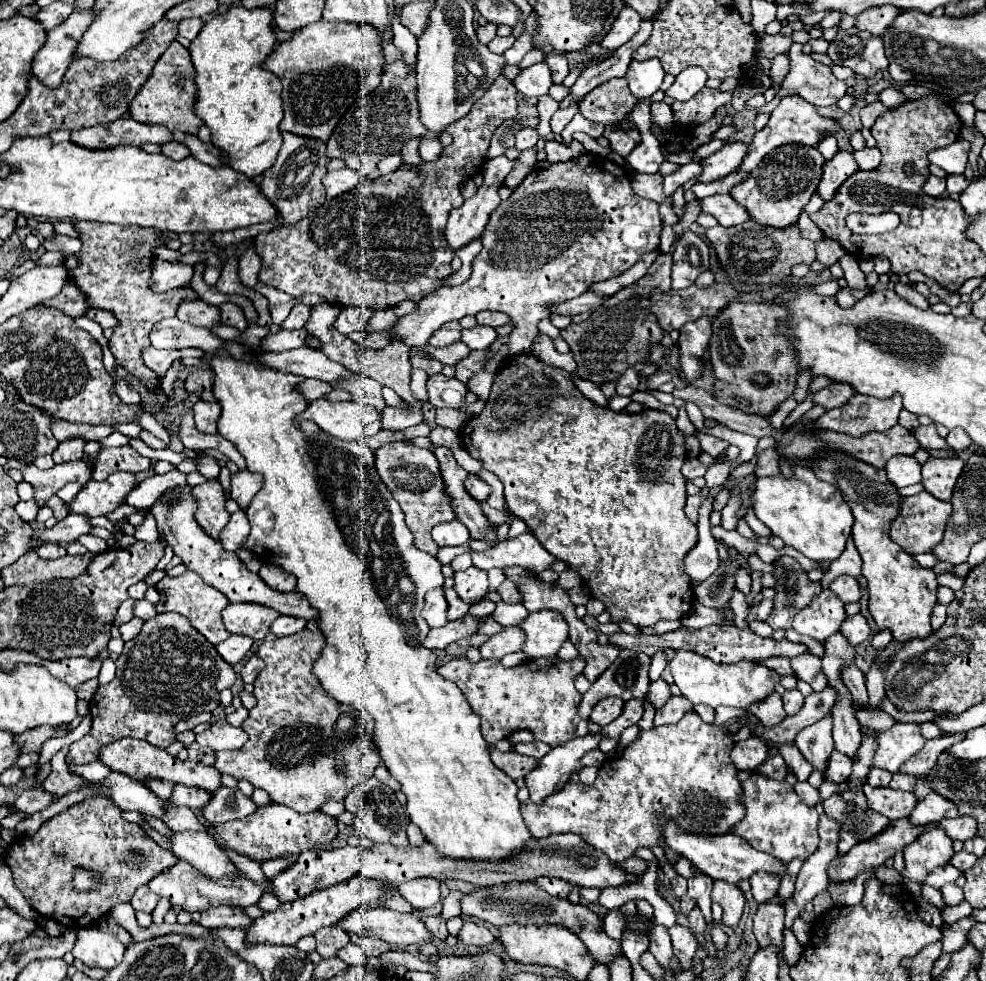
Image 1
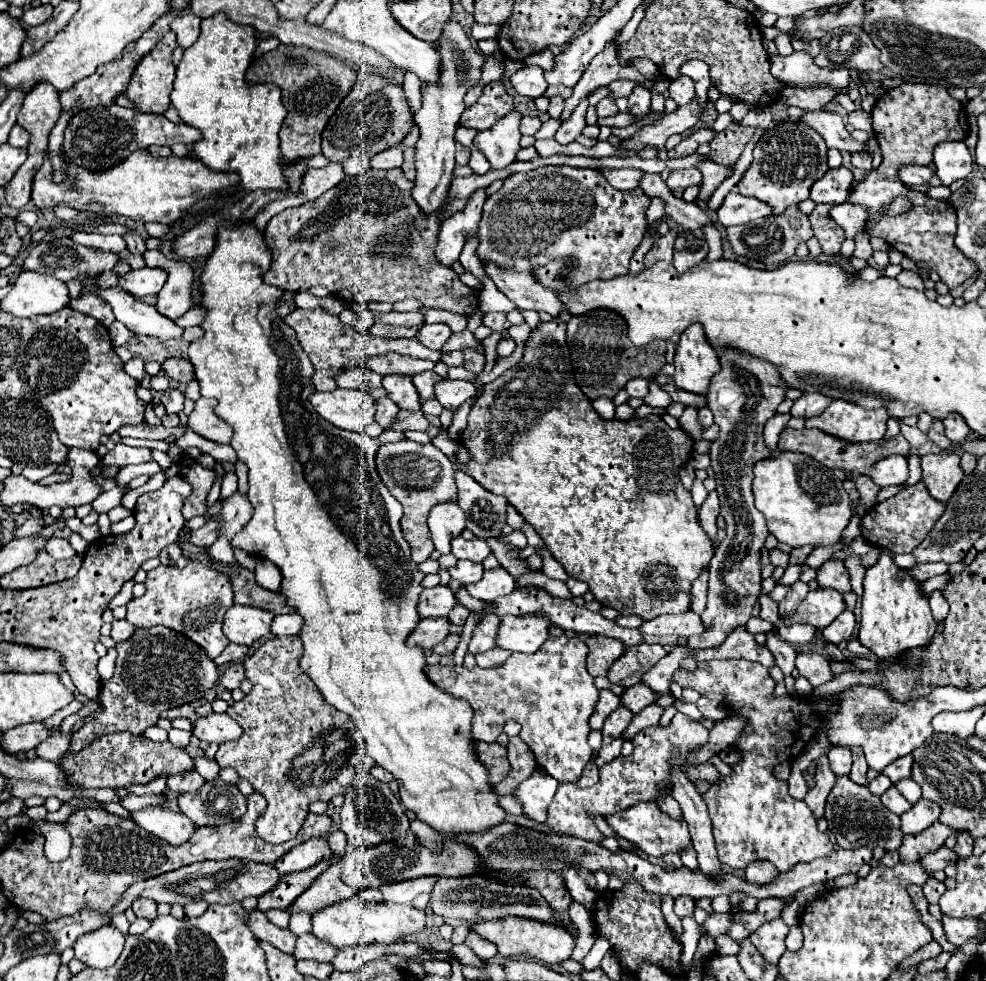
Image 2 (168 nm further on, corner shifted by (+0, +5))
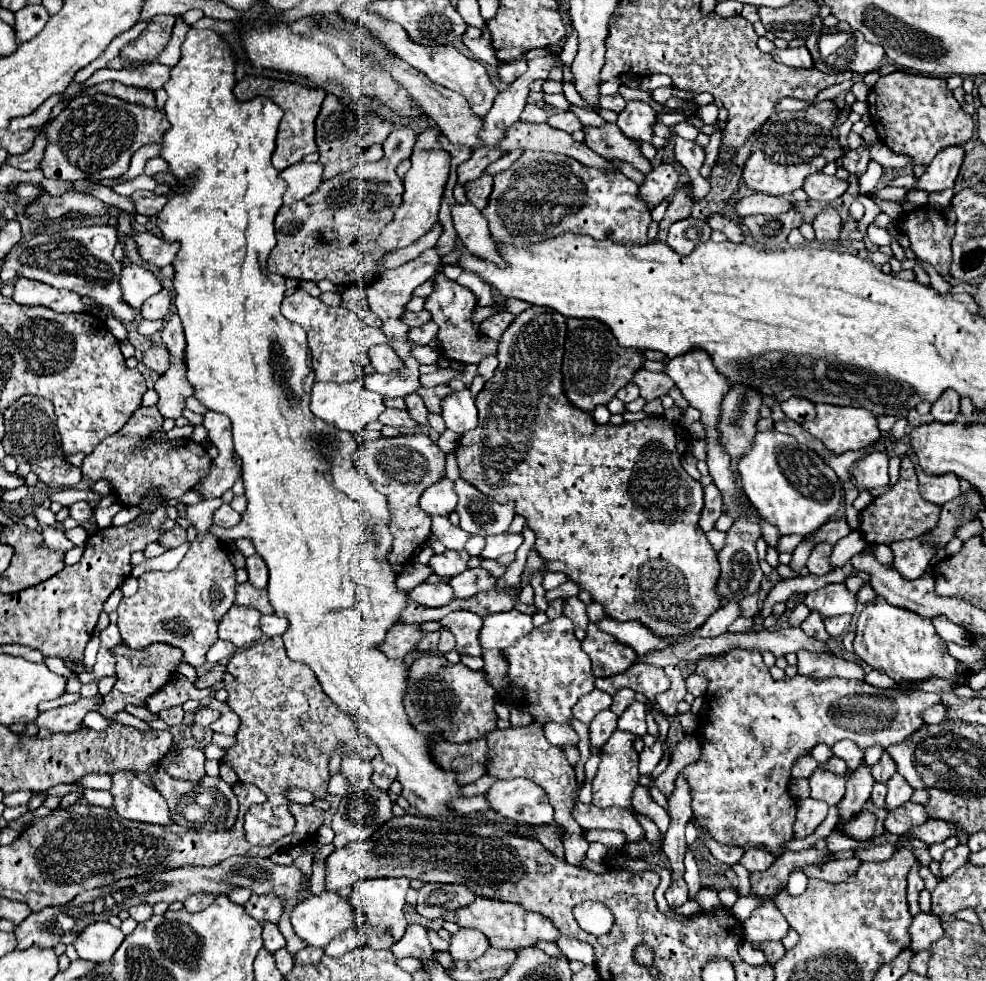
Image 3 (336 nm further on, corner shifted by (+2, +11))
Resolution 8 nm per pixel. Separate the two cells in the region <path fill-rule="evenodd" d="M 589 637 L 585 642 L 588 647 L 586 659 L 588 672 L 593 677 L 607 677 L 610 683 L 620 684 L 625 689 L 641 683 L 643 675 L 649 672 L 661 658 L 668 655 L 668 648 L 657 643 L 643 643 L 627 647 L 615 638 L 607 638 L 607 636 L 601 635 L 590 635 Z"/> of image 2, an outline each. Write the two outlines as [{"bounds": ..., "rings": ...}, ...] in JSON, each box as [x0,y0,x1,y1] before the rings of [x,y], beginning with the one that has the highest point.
[{"bounds":[585,635,627,677],"rings":[[[590,635],[589,637],[585,642],[588,647],[587,670],[593,677],[607,677],[607,671],[619,656],[626,653],[627,646],[607,636]]]},{"bounds":[607,643,668,689],"rings":[[[657,643],[627,647],[626,653],[619,656],[607,671],[607,680],[616,685],[620,684],[625,689],[634,687],[635,684],[641,683],[645,673],[667,655],[668,648]]]}]

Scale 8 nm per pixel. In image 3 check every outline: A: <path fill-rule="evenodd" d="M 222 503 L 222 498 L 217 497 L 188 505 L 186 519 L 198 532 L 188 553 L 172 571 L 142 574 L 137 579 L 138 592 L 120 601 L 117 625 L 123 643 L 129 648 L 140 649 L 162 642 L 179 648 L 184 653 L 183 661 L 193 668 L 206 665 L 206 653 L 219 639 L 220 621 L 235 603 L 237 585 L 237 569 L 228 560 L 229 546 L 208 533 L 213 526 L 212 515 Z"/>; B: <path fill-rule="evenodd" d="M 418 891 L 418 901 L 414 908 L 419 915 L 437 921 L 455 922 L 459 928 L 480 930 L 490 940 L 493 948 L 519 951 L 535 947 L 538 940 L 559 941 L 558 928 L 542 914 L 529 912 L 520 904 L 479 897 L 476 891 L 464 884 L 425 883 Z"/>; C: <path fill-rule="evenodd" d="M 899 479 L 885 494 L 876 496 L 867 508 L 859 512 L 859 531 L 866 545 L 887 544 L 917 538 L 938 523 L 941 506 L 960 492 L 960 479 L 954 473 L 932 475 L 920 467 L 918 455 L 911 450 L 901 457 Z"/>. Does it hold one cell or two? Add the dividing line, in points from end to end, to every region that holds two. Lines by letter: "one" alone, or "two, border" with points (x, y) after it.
A: one
B: two, border (478, 896), (467, 905), (449, 910), (442, 917), (442, 920)
C: two, border (907, 454), (916, 470), (919, 492), (926, 499), (940, 506)

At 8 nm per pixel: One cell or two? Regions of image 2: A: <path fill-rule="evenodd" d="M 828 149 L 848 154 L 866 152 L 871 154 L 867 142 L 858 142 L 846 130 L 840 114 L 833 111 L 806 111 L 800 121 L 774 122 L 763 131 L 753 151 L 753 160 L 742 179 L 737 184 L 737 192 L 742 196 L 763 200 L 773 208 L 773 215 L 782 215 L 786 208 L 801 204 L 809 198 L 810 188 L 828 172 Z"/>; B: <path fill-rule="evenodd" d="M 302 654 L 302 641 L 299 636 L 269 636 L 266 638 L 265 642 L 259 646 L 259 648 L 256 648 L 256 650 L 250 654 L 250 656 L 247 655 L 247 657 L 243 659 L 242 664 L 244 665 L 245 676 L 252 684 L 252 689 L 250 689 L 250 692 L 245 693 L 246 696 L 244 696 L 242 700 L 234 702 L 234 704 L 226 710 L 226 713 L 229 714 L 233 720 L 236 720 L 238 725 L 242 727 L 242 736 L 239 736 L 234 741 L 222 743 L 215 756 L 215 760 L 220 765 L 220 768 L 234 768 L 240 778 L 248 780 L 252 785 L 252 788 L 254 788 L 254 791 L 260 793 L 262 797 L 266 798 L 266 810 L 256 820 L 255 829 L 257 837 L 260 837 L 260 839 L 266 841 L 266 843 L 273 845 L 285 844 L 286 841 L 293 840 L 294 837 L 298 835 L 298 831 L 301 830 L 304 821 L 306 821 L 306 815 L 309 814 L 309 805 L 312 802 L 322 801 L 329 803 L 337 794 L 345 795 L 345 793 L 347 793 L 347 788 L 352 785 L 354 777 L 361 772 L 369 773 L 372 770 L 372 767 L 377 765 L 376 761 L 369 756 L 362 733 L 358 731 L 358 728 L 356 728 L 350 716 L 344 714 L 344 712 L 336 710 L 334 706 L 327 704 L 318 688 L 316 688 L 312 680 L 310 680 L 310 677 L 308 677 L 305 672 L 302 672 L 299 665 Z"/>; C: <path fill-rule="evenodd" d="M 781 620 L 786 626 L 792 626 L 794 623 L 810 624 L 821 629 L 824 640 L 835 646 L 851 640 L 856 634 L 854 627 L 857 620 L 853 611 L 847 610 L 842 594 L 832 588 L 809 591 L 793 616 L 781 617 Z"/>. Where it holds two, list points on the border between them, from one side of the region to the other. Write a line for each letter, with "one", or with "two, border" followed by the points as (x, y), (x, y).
A: two, border (799, 121), (810, 126), (829, 148)
B: one
C: two, border (846, 609), (833, 620), (821, 629)

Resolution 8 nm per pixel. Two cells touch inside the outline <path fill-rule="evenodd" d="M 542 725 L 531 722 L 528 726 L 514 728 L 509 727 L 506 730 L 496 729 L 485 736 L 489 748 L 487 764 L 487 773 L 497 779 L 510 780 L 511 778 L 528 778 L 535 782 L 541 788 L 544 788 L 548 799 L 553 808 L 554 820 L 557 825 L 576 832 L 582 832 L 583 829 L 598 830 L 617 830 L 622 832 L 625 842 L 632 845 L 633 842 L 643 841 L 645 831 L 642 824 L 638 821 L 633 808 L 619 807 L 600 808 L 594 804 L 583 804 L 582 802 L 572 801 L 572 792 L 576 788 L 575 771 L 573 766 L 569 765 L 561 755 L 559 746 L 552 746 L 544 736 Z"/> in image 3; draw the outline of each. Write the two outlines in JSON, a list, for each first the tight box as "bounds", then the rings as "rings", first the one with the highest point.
[{"bounds":[485,722,582,832],"rings":[[[531,722],[528,726],[506,730],[496,729],[485,736],[489,748],[487,773],[497,779],[510,780],[511,778],[528,778],[541,788],[544,788],[553,808],[554,820],[557,825],[576,832],[582,832],[580,824],[576,822],[573,809],[572,792],[576,788],[575,771],[561,755],[559,746],[552,746],[544,736],[542,725]]]},{"bounds":[573,801,645,845],"rings":[[[576,801],[573,815],[583,829],[617,830],[622,832],[625,842],[632,845],[633,842],[643,841],[645,831],[638,821],[633,808],[619,807],[600,808],[594,804],[583,804]]]}]

